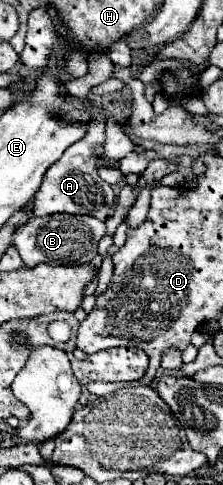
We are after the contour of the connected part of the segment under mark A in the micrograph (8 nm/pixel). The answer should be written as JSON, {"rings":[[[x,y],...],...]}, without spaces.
{"rings":[[[102,108],[88,109],[91,114],[91,121],[87,127],[87,135],[73,143],[59,161],[55,161],[39,187],[39,191],[33,197],[33,215],[43,217],[51,213],[71,213],[71,215],[91,215],[101,221],[109,219],[113,213],[115,205],[115,191],[111,185],[107,185],[99,175],[97,175],[97,161],[93,157],[95,145],[103,145],[105,141],[106,119]]]}

